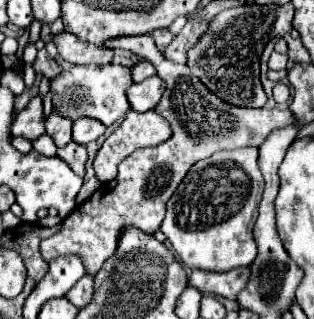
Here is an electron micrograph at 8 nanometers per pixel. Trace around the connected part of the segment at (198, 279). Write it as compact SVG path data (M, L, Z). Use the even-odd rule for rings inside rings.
M250 267L230 269L224 273L210 273L210 271L192 271L188 283L198 291L220 295L226 299L236 299L236 295L246 287L250 279Z

